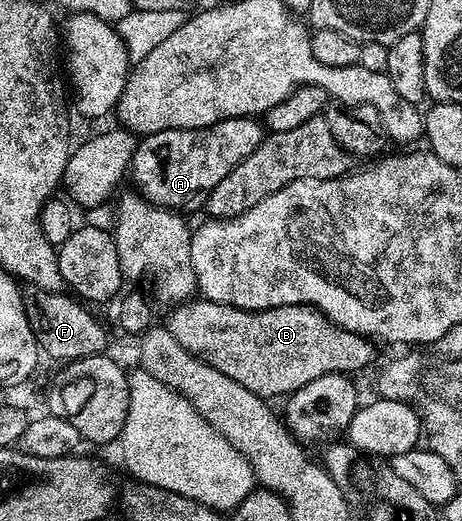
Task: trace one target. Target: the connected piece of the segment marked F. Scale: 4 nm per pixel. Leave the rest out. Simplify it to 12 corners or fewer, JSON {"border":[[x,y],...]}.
{"border":[[25,285],[38,350],[60,363],[104,354],[105,325],[66,292]]}

